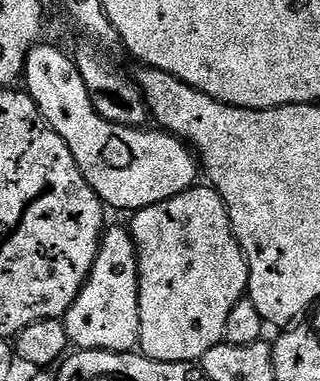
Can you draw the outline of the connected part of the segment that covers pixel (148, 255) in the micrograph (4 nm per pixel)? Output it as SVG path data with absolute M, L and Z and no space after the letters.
M196 186L177 194L177 198L145 206L130 220L129 231L139 255L138 347L142 355L174 364L202 361L205 350L224 343L229 310L247 296L247 259L231 229L225 202L214 188Z

